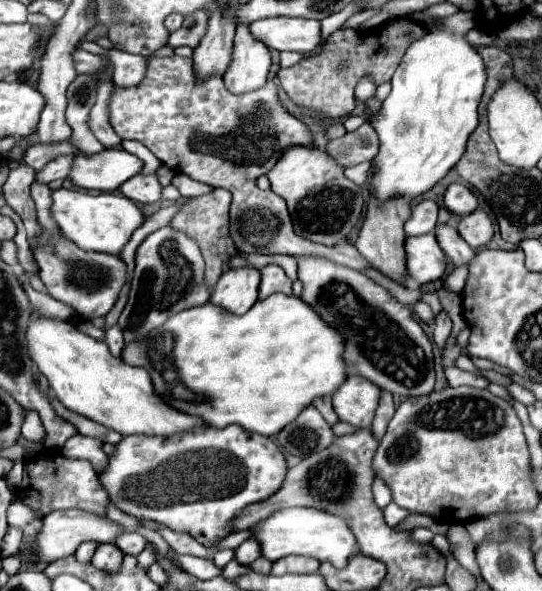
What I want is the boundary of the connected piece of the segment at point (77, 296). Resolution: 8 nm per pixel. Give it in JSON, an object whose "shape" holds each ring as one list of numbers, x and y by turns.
{"shape":[[34,180,32,182,32,200,36,202,38,220,44,226,44,230,50,232,48,246,42,246,40,250,34,250,36,264,40,266,40,278,44,286,48,288,48,294,76,310,76,314,84,320,92,320,96,316,106,316,110,308,114,306,120,288,126,282,126,266,118,256,102,254,102,252,86,252,78,248,74,242,62,236,60,228,50,216,50,188,44,182]]}

